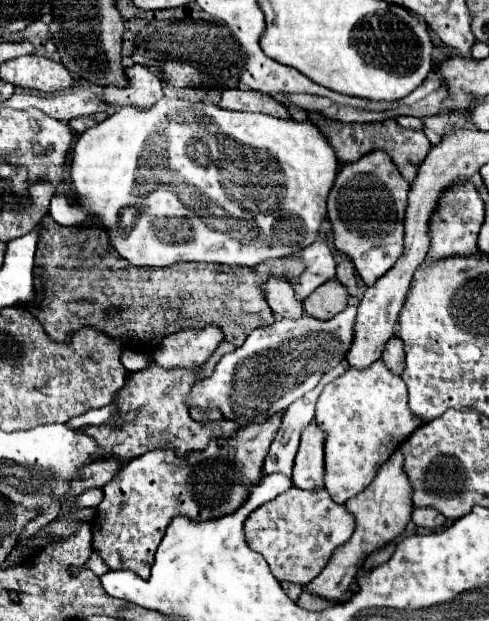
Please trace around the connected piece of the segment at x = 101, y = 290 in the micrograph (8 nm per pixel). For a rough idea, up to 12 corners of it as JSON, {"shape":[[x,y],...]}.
{"shape":[[44,215],[28,311],[56,343],[82,327],[152,355],[216,325],[240,347],[274,323],[252,269],[134,267],[104,229]]}

